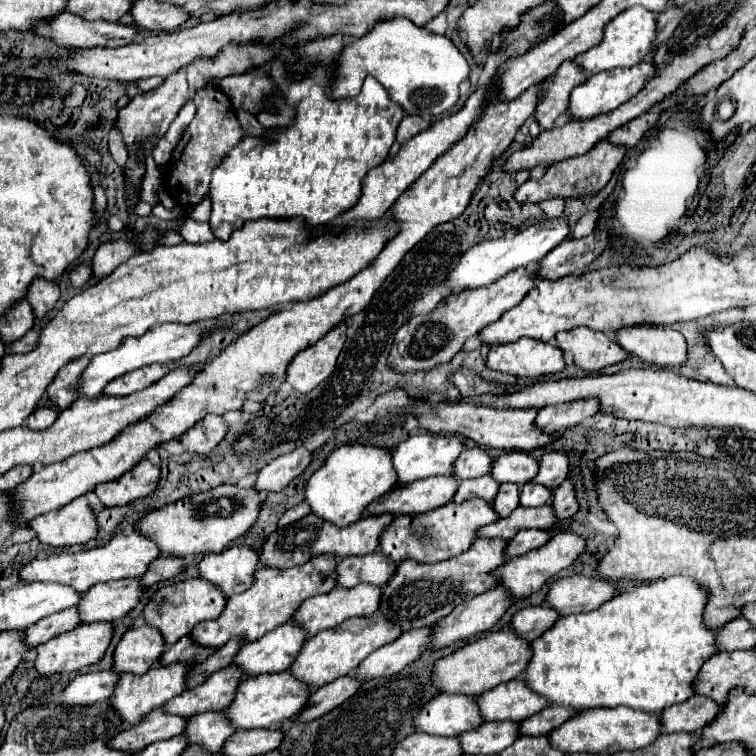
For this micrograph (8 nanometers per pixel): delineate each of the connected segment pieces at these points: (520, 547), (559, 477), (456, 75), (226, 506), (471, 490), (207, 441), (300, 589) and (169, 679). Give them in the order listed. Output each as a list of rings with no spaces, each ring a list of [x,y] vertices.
[[[524,529],[524,531],[518,531],[518,535],[514,535],[512,541],[508,541],[504,553],[508,559],[512,559],[512,557],[518,557],[532,549],[542,547],[548,539],[550,539],[550,535],[542,529]]]
[[[548,451],[540,459],[540,471],[532,479],[532,483],[540,483],[548,489],[558,487],[568,473],[568,457],[560,451]]]
[[[396,17],[376,23],[372,31],[344,47],[336,69],[336,83],[332,85],[332,97],[356,97],[366,75],[376,77],[390,93],[390,99],[402,105],[404,113],[434,121],[434,117],[442,117],[456,107],[460,83],[468,81],[470,65],[446,35],[436,35],[424,27],[416,27],[410,19]]]
[[[220,485],[212,491],[202,491],[196,495],[188,495],[178,499],[176,503],[164,505],[148,515],[142,515],[134,527],[140,535],[152,539],[158,545],[160,553],[168,553],[172,557],[190,557],[200,553],[220,553],[230,541],[244,535],[256,521],[260,511],[262,495],[258,491],[240,489],[234,485]]]
[[[484,475],[484,477],[476,477],[476,479],[466,479],[466,481],[460,481],[460,487],[456,491],[456,495],[452,497],[452,503],[462,503],[466,499],[484,499],[484,501],[492,501],[496,491],[498,491],[500,483],[496,483],[490,475]]]
[[[206,415],[192,431],[180,435],[180,443],[190,453],[210,453],[226,435],[228,425],[220,415]]]
[[[318,555],[318,557],[310,559],[306,565],[284,569],[284,571],[268,569],[268,567],[258,569],[254,579],[252,579],[252,589],[248,589],[240,595],[228,597],[226,607],[224,607],[224,611],[220,613],[218,619],[198,623],[192,629],[192,633],[190,633],[192,641],[200,647],[218,649],[226,641],[230,641],[232,637],[242,637],[244,643],[260,639],[264,633],[268,633],[268,631],[276,629],[278,625],[286,623],[304,599],[332,591],[336,587],[334,567],[336,567],[334,555]]]
[[[174,663],[168,667],[152,667],[152,671],[146,671],[144,675],[132,675],[132,673],[120,673],[118,683],[112,691],[112,697],[108,699],[108,705],[120,713],[120,719],[124,725],[136,725],[142,715],[150,713],[152,709],[162,707],[172,697],[180,695],[184,691],[184,675],[190,667],[184,663]]]

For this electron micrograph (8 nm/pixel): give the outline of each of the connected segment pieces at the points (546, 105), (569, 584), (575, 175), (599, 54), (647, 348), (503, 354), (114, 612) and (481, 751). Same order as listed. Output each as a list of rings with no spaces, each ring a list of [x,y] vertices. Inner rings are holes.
[[[564,61],[558,71],[542,83],[540,101],[536,107],[536,121],[542,129],[552,129],[554,121],[568,109],[568,97],[588,75],[576,67],[574,61]]]
[[[572,575],[552,583],[552,587],[546,593],[544,605],[558,611],[560,615],[588,613],[612,599],[614,595],[616,589],[604,579]]]
[[[606,139],[596,143],[596,147],[592,147],[592,151],[588,151],[586,155],[578,155],[578,157],[570,157],[564,159],[560,163],[554,163],[552,167],[546,169],[546,173],[540,179],[528,179],[524,185],[518,187],[518,191],[514,193],[514,197],[520,203],[540,203],[546,199],[570,199],[570,197],[586,197],[586,195],[596,195],[600,193],[606,183],[612,179],[616,167],[620,165],[622,157],[626,153],[626,147],[620,145],[612,145]]]
[[[630,7],[628,11],[622,11],[616,15],[604,31],[604,37],[600,45],[588,49],[586,53],[576,57],[576,63],[584,67],[590,75],[606,71],[606,69],[616,69],[616,67],[634,67],[642,63],[648,55],[654,53],[654,39],[656,39],[656,15],[648,11],[646,7]]]
[[[626,327],[616,333],[616,341],[630,355],[660,367],[682,367],[688,359],[688,345],[684,335],[670,327]]]
[[[524,337],[514,343],[490,347],[486,365],[516,377],[542,377],[564,371],[566,361],[556,345]]]
[[[120,579],[120,581],[108,581],[108,583],[98,583],[90,587],[86,593],[80,595],[80,603],[76,605],[80,623],[94,623],[94,621],[114,621],[124,617],[130,609],[136,607],[144,587],[136,579]]]
[[[494,721],[482,723],[472,731],[458,735],[462,751],[466,755],[494,755],[504,751],[518,737],[518,723]]]

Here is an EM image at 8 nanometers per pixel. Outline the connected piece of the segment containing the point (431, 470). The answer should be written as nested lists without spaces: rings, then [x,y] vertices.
[[[414,435],[392,451],[392,465],[398,475],[398,485],[408,485],[418,479],[448,475],[454,459],[464,449],[456,435]]]

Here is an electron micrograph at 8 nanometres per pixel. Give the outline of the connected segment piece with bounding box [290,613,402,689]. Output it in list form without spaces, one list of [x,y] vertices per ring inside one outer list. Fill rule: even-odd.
[[[372,613],[370,617],[352,617],[338,627],[320,631],[318,635],[306,639],[300,653],[292,661],[290,671],[292,675],[296,675],[296,679],[304,679],[304,683],[312,683],[312,689],[318,689],[326,683],[336,681],[338,677],[352,673],[362,659],[366,659],[382,645],[392,643],[400,633],[400,627],[382,619],[380,613]]]

